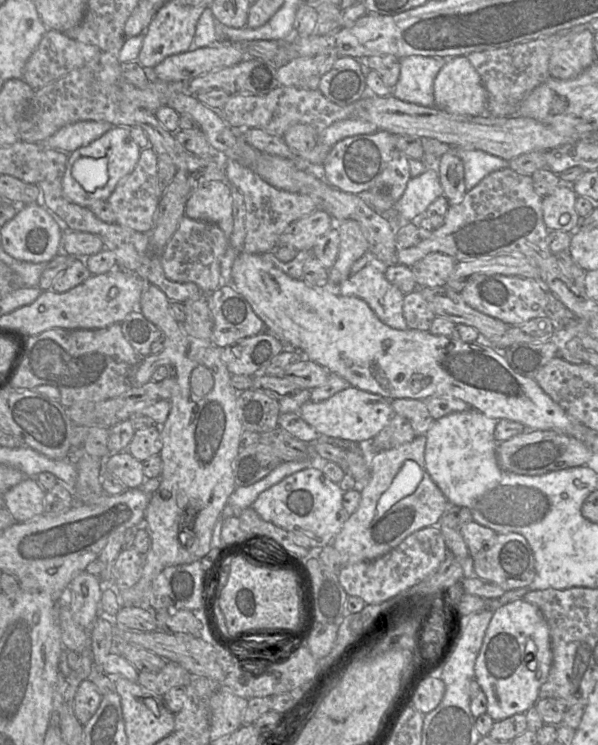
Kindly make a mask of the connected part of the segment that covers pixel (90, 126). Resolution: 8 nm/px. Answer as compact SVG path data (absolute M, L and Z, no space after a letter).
M79 121L67 124L43 142L35 143L41 144L42 147L53 148L68 154L90 144L112 127L113 125L106 121Z

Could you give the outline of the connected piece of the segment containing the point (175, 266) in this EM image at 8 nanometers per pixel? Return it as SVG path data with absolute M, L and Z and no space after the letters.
M184 215L161 253L164 274L174 282L195 283L203 294L208 295L220 286L220 262L228 246L228 237L216 224Z

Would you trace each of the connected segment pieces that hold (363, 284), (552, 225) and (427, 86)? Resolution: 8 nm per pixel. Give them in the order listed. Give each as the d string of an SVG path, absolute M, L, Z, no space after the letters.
M376 258L338 285L338 294L364 300L385 325L408 329L403 316L404 293L384 275L384 264Z
M562 183L556 190L543 198L543 220L548 230L573 233L582 218L575 204L578 195L569 184Z
M425 56L401 58L400 75L392 94L405 102L434 107L434 79L450 59Z

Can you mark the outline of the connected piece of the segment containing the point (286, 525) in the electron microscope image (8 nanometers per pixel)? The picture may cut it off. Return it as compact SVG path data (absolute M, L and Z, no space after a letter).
M319 467L295 472L259 494L252 508L266 521L284 528L297 545L323 548L332 544L349 514L343 507L343 490L331 481Z

